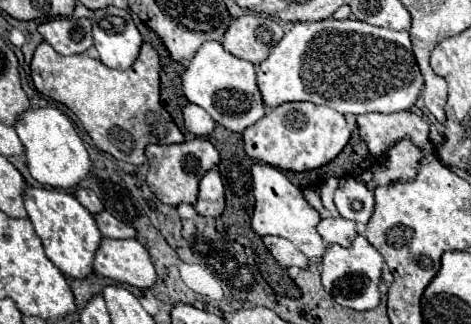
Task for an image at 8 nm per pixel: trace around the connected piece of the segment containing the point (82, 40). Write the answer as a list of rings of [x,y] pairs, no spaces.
[[[54,19],[42,23],[38,31],[60,55],[76,55],[92,47],[92,27],[88,19]]]

